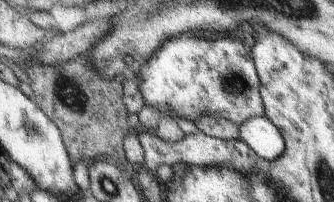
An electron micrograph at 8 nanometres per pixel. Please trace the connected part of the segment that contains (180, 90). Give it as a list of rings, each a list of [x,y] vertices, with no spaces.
[[[182,33],[168,39],[136,77],[140,77],[146,104],[164,115],[174,115],[174,111],[178,111],[176,115],[191,122],[202,115],[216,115],[242,125],[266,112],[266,107],[262,107],[260,81],[252,57],[246,55],[240,41],[196,39]]]

